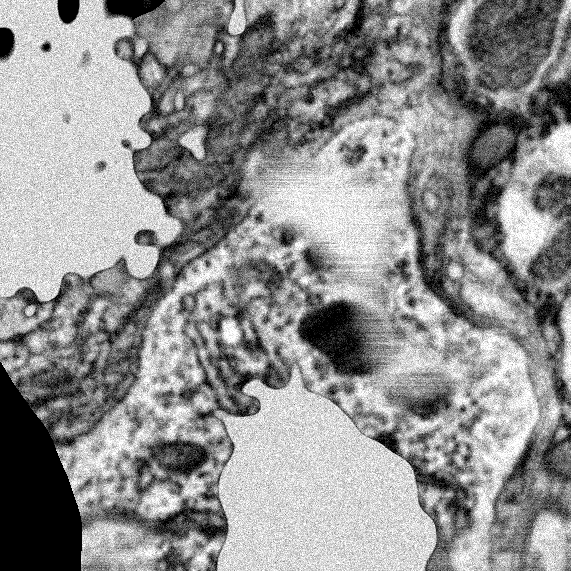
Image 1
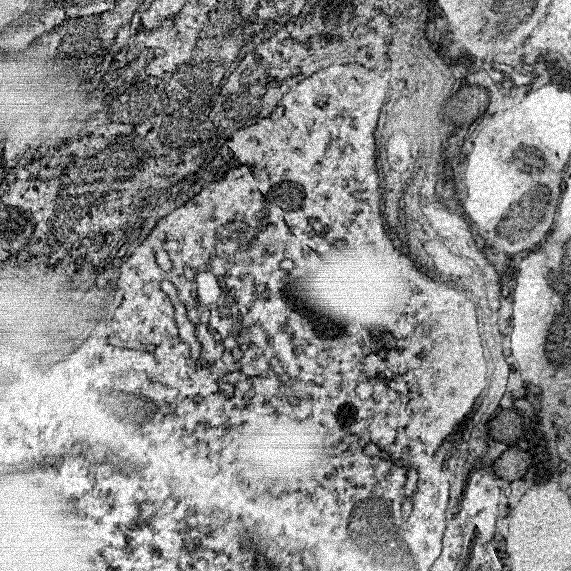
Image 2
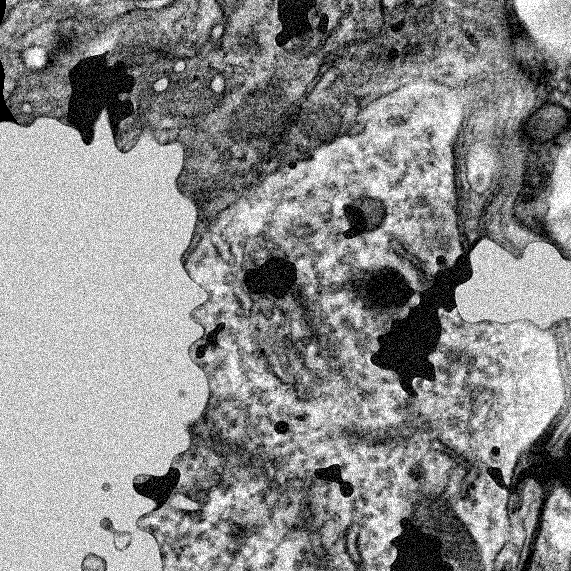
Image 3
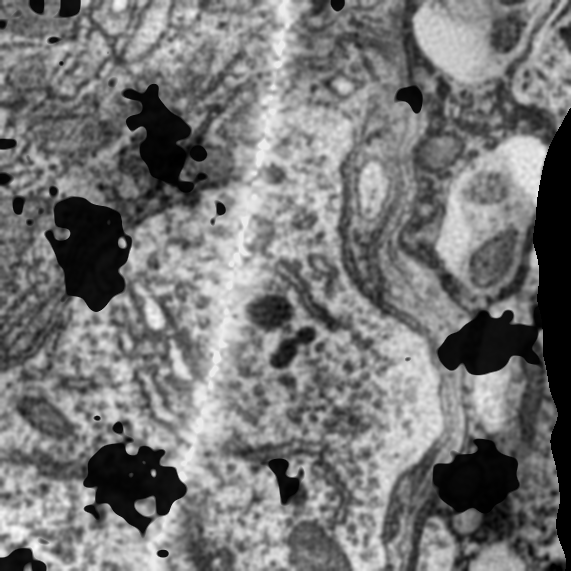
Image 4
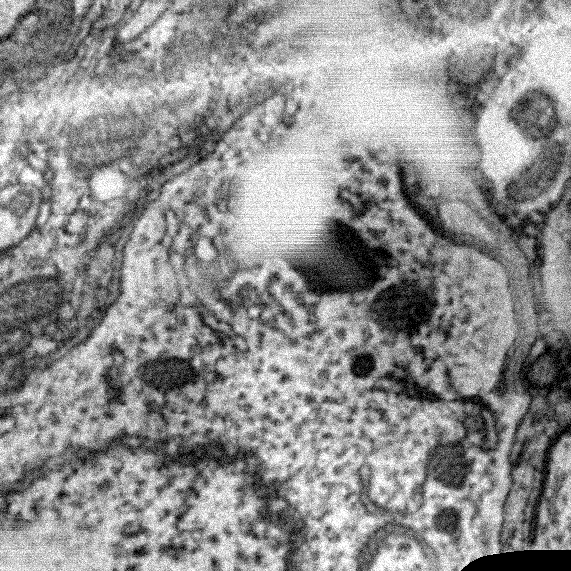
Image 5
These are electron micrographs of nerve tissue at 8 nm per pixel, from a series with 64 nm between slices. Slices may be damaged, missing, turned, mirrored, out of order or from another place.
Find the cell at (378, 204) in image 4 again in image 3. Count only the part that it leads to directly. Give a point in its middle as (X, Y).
(481, 161)

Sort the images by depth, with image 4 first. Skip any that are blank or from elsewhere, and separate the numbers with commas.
4, 3, 2, 1, 5

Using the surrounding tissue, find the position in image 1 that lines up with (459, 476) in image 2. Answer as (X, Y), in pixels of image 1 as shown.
(522, 516)

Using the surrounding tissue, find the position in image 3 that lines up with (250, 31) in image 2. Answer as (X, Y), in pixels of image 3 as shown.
(331, 49)

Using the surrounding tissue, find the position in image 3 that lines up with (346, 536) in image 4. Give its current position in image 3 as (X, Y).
(470, 511)

